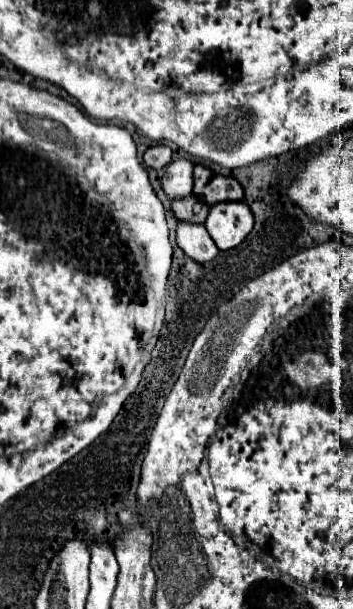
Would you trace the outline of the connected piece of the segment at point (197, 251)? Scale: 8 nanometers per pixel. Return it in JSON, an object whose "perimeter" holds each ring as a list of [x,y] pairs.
{"perimeter":[[[179,223],[177,225],[177,245],[183,249],[187,257],[191,257],[197,263],[207,263],[217,257],[219,249],[205,231],[203,225],[191,225],[191,223]]]}

